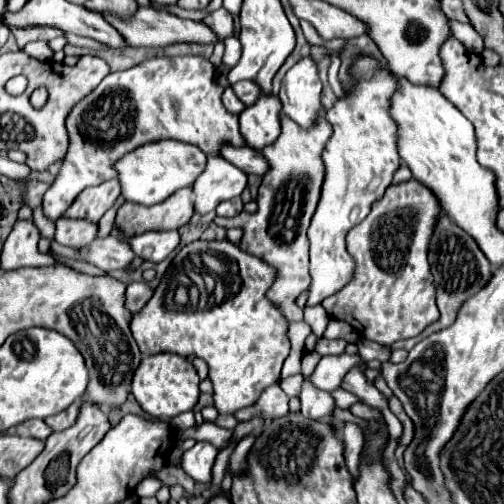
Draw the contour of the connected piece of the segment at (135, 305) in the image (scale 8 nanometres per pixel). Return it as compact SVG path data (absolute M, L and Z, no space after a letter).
M130 283L126 289L126 307L130 313L138 313L152 299L154 289L148 283Z

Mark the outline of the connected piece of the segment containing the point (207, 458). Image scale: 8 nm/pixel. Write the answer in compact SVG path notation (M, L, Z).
M198 441L192 449L188 449L182 457L182 469L196 483L210 483L210 469L214 465L218 449L208 441Z

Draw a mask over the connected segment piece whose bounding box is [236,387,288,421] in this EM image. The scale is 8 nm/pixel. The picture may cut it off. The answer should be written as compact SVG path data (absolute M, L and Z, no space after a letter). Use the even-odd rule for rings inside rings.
M268 387L268 391L264 391L264 395L260 395L260 399L256 401L256 407L238 411L236 417L238 421L248 421L256 415L262 415L268 421L286 413L288 413L288 395L284 395L284 391L278 387Z

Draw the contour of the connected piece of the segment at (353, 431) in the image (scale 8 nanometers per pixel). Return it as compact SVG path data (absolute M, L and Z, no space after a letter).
M344 423L342 441L346 445L346 465L352 473L356 473L356 463L358 463L358 457L360 457L360 451L362 451L364 433L356 423Z

